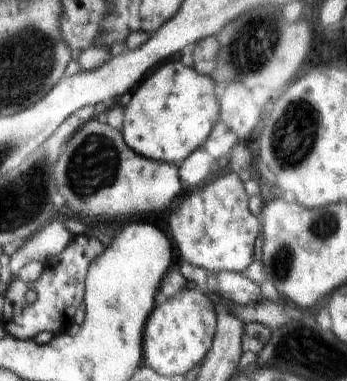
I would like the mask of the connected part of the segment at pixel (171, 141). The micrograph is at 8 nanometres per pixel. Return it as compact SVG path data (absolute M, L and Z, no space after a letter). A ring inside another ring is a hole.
M175 57L157 66L132 93L123 100L122 136L136 154L155 161L179 165L191 152L204 145L216 123L220 121L219 91L211 76L200 74L194 66L186 66Z

